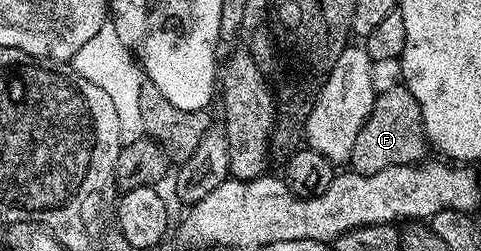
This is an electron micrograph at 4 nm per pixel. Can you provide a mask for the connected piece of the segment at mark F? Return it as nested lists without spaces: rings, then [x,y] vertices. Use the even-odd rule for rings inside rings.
[[[399,85],[376,95],[372,113],[366,118],[364,129],[360,129],[356,136],[356,145],[352,145],[348,163],[360,174],[371,175],[380,173],[380,169],[423,162],[427,158],[426,151],[428,144],[420,105],[407,87]]]

